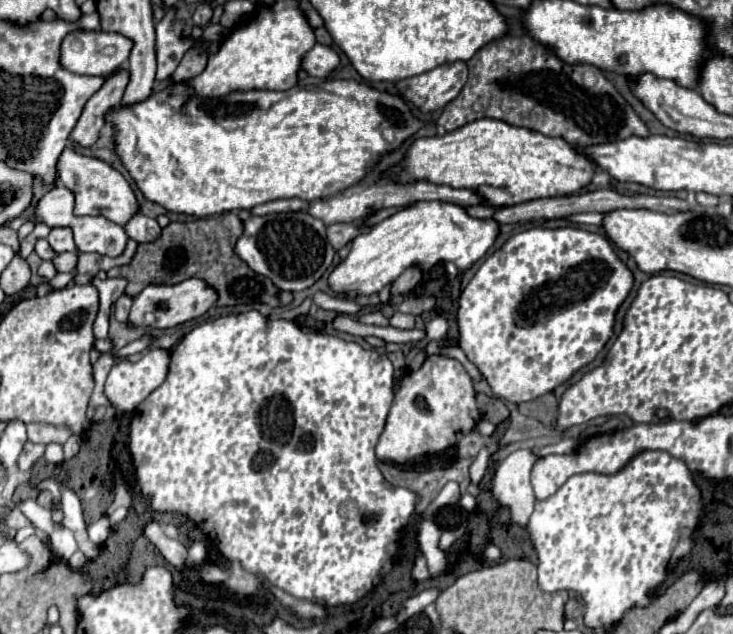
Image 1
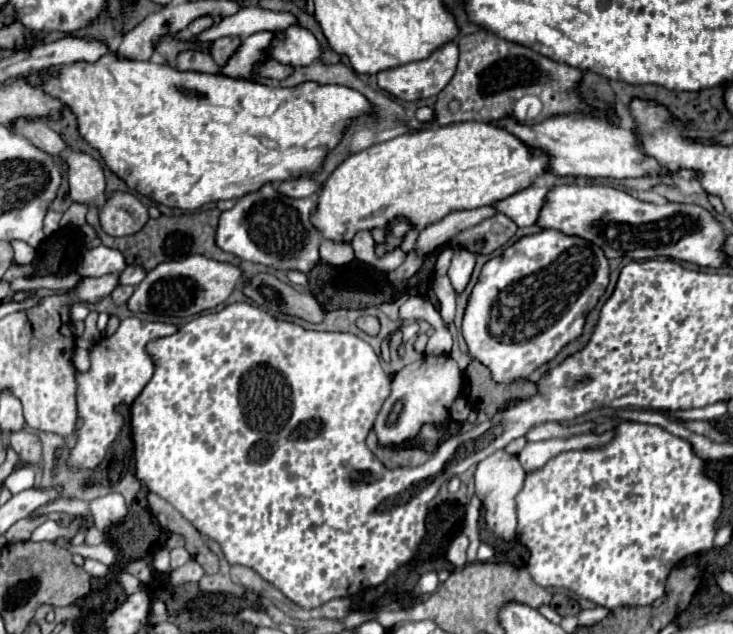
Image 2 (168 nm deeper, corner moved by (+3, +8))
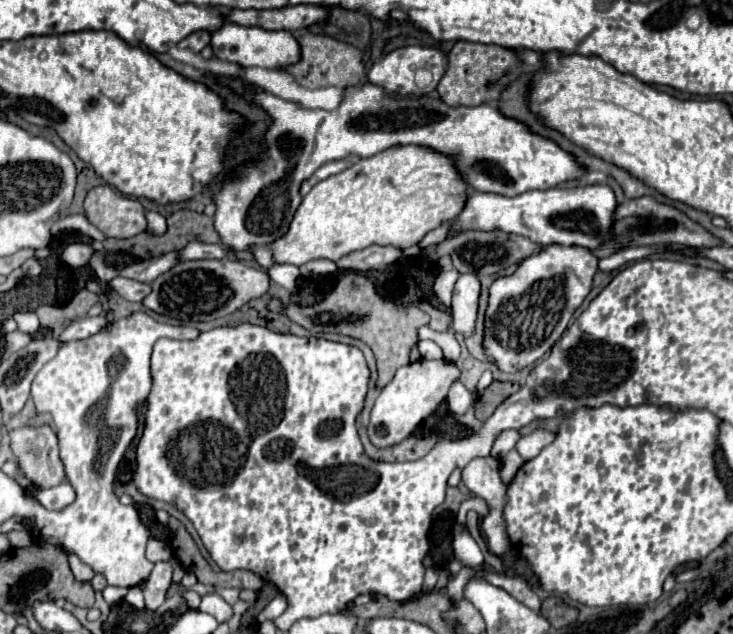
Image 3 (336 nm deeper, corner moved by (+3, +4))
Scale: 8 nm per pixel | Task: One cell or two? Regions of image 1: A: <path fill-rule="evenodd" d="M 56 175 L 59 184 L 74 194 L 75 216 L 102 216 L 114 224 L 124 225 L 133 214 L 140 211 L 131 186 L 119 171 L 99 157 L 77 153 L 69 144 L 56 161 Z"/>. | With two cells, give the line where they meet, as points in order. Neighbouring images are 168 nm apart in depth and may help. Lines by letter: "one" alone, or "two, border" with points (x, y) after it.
A: one

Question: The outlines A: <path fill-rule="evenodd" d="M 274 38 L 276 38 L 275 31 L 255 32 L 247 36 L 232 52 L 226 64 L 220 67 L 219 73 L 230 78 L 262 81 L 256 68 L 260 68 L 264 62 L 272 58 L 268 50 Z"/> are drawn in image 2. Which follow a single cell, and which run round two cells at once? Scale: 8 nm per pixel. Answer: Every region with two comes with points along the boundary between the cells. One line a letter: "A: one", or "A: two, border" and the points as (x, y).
A: one

